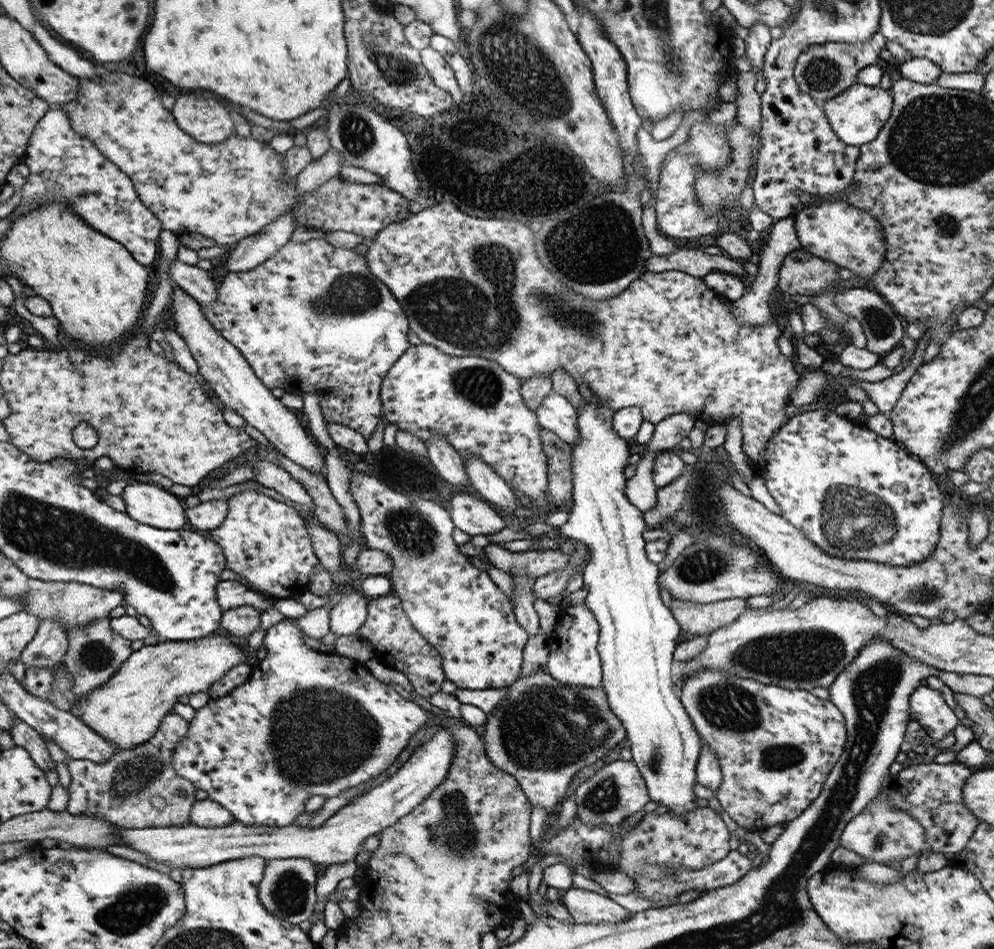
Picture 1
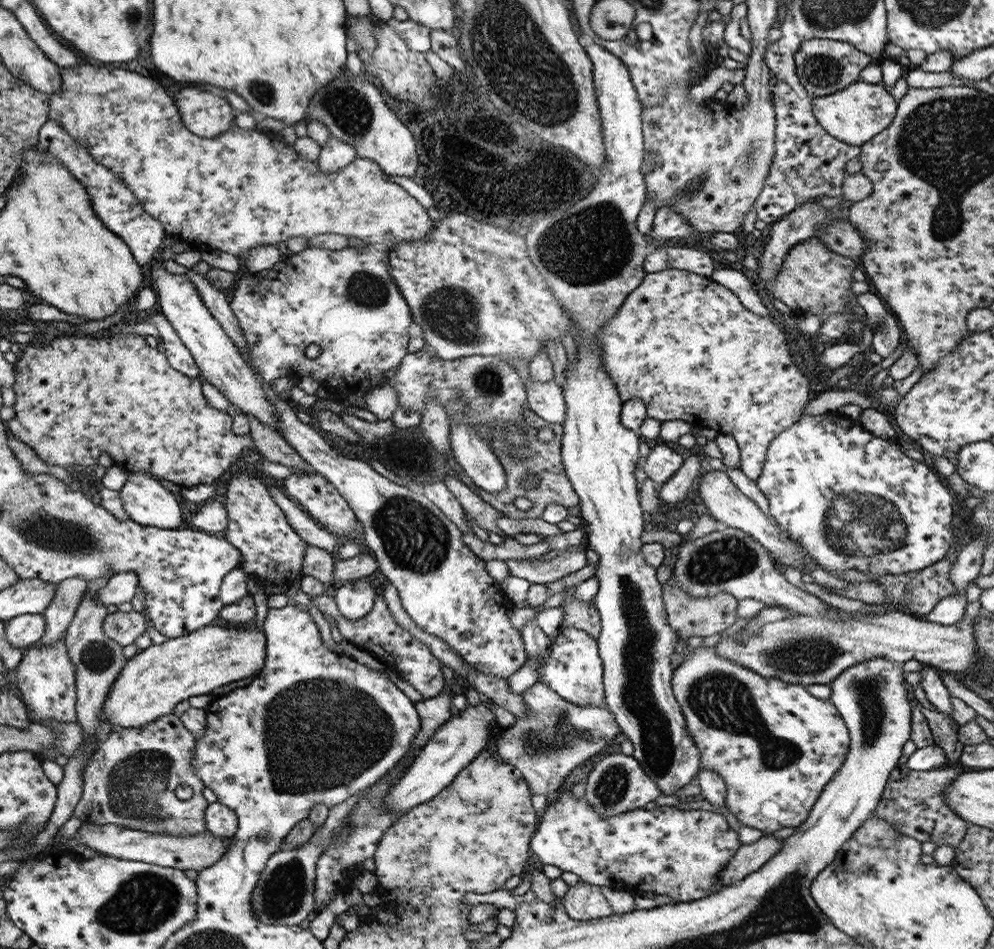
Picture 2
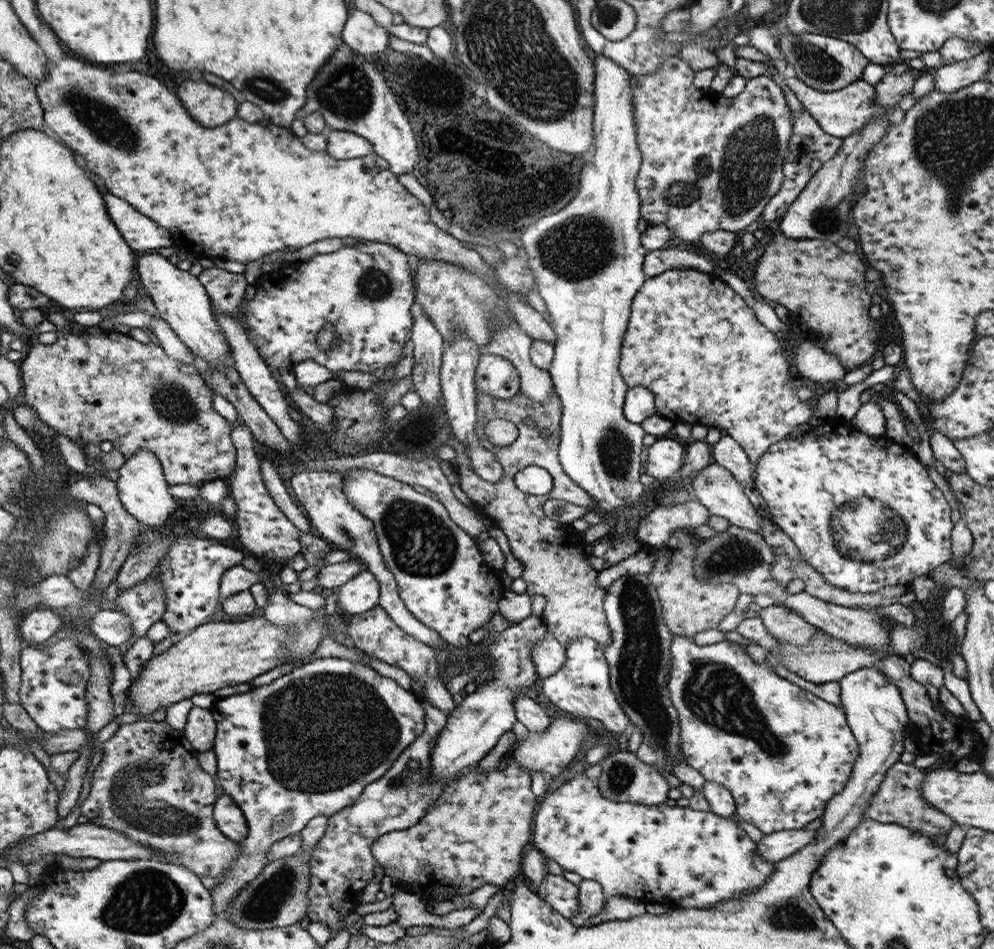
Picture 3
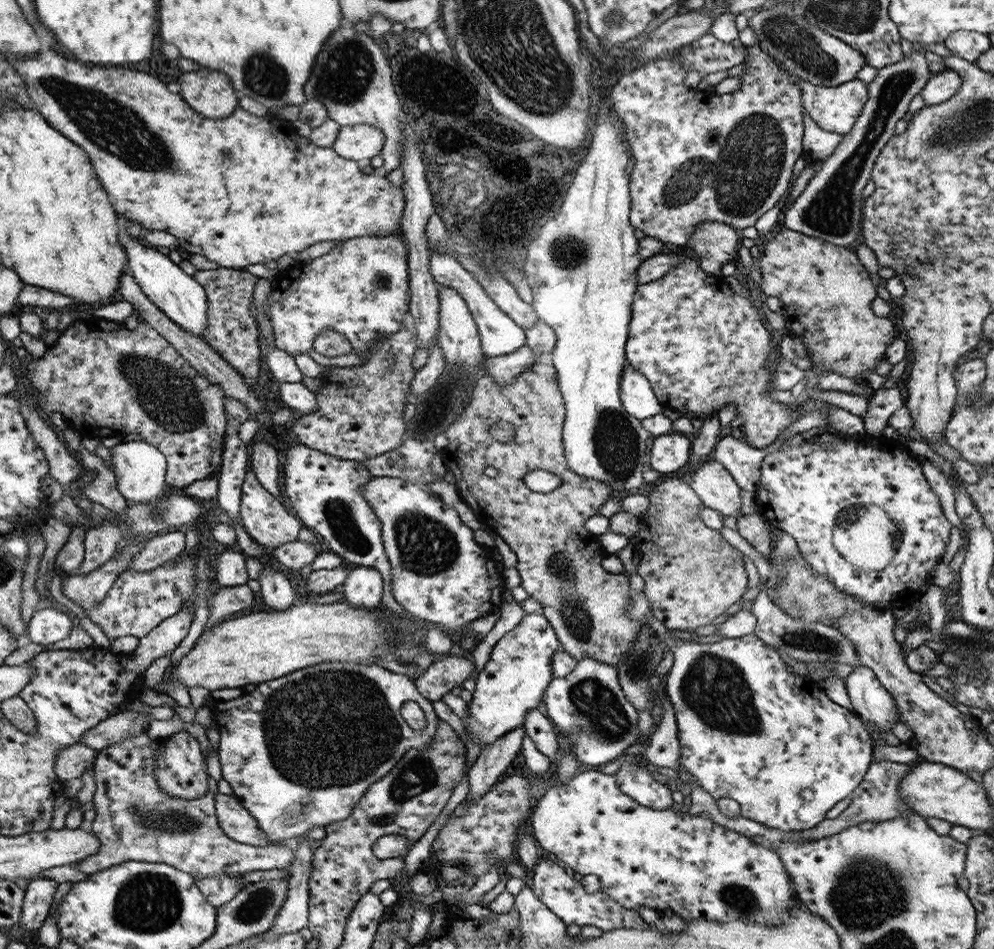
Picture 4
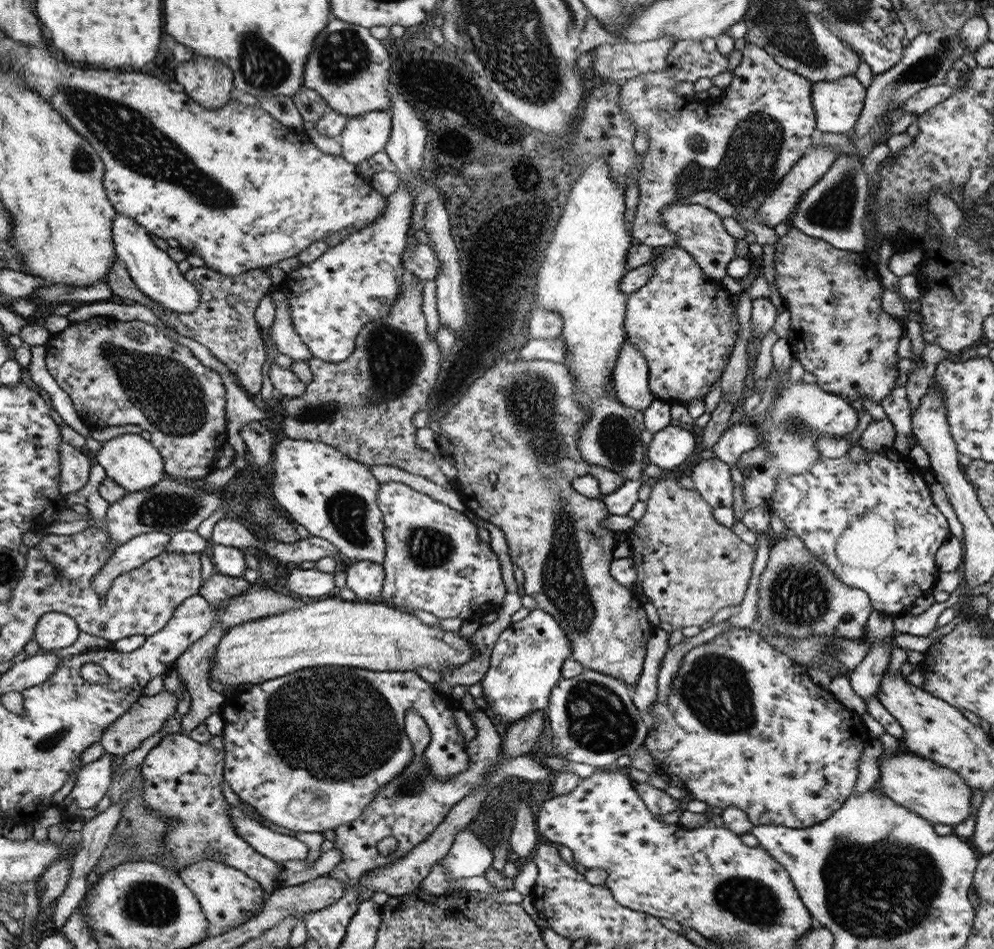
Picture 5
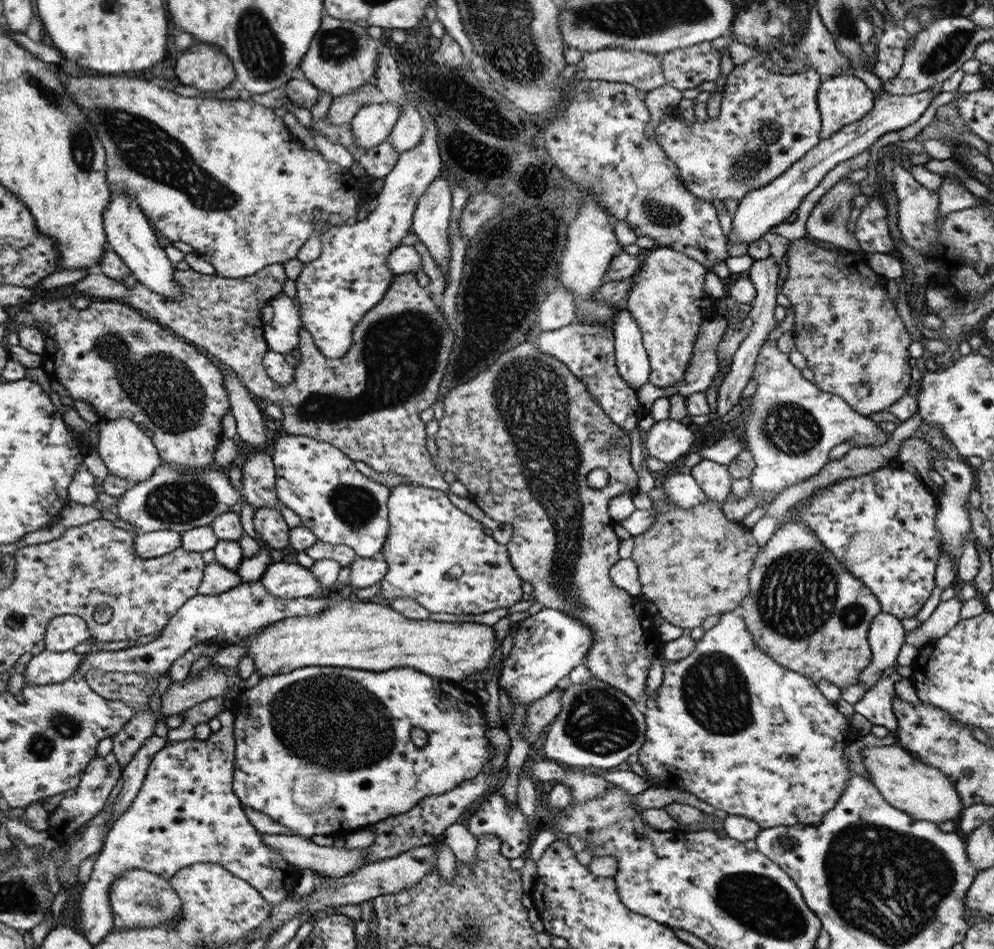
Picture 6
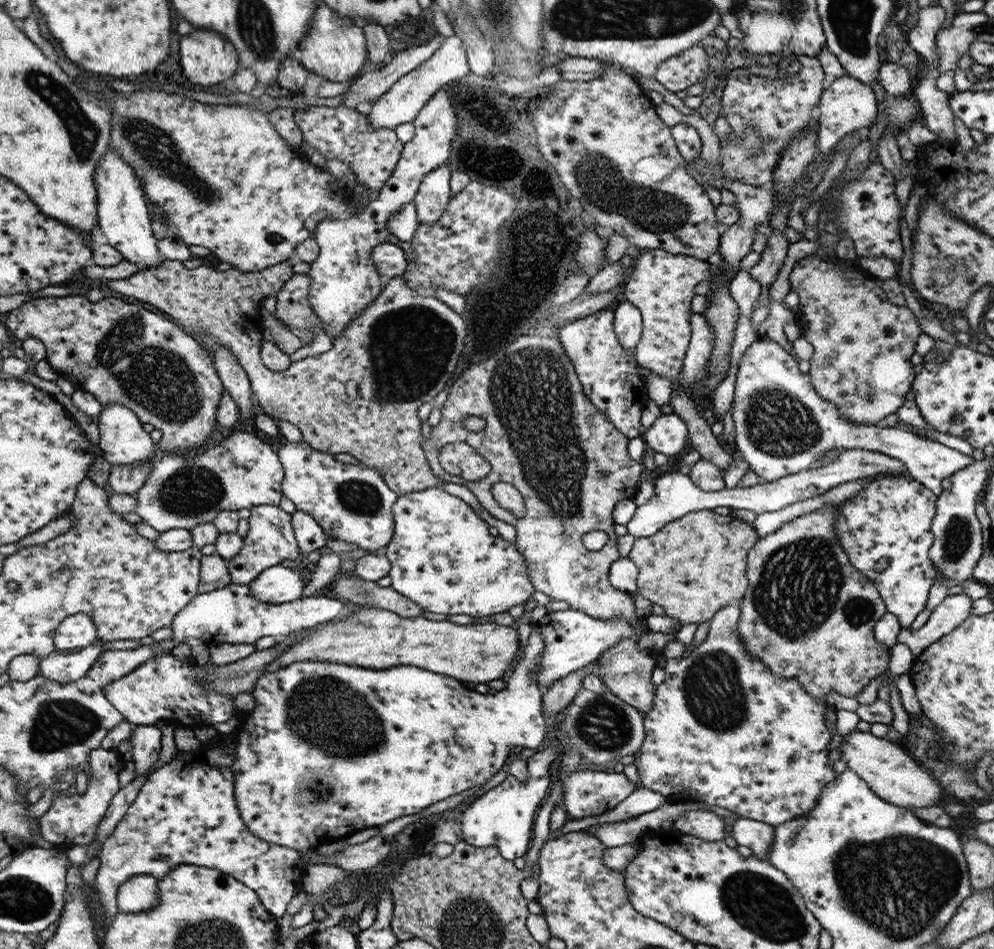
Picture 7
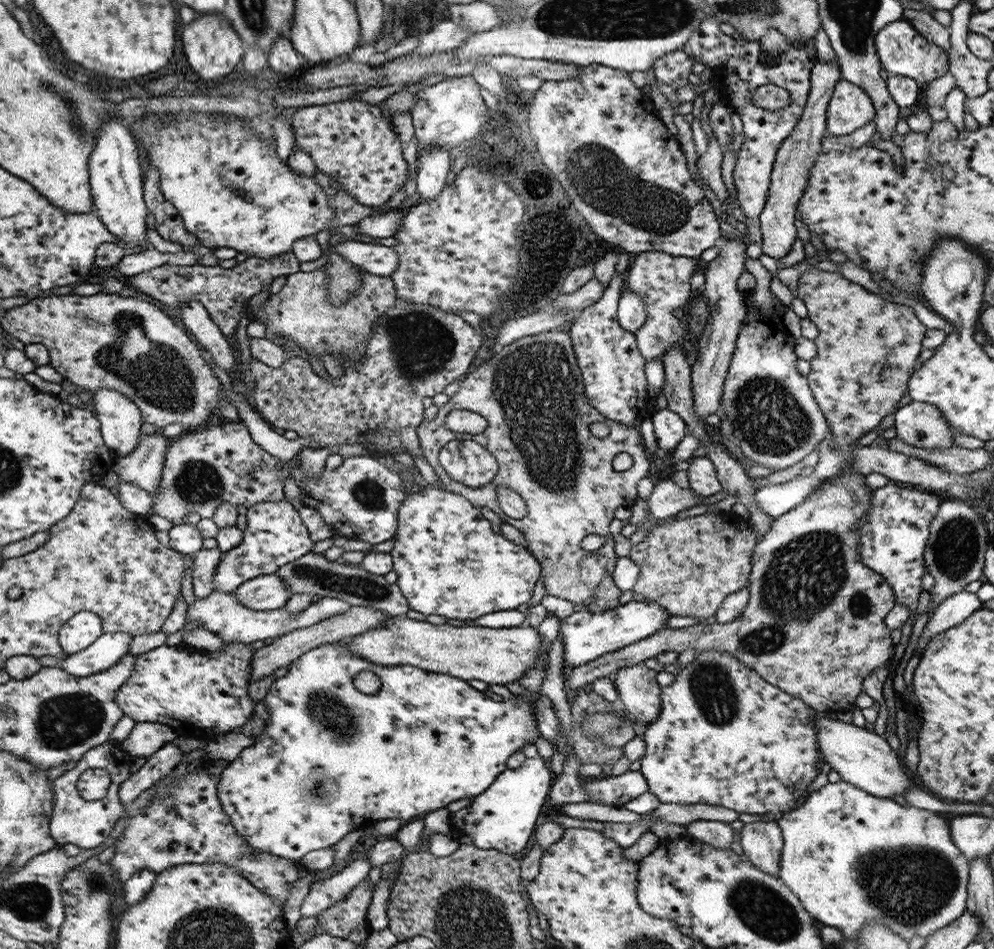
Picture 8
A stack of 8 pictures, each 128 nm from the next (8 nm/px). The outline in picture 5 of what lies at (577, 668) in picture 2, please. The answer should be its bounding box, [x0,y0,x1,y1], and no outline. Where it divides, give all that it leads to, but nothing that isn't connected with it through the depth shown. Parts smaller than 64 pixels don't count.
[546,667,649,769]

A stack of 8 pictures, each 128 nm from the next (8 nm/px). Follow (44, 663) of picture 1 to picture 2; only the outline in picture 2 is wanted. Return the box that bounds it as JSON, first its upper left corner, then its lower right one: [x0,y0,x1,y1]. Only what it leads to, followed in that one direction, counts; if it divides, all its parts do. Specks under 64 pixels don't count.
[33,577,87,648]

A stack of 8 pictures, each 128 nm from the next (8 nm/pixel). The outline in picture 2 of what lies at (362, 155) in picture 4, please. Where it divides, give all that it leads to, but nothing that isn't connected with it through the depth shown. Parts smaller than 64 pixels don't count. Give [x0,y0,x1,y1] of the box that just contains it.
[316,135,356,174]

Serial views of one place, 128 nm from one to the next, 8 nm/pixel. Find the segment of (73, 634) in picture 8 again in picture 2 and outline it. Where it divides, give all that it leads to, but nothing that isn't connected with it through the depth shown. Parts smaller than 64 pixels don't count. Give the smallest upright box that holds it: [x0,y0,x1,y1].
[4,614,47,650]

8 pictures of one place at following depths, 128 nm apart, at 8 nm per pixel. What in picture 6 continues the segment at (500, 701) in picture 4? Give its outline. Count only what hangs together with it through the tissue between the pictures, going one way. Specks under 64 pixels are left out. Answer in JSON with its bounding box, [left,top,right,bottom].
[498,609,594,706]

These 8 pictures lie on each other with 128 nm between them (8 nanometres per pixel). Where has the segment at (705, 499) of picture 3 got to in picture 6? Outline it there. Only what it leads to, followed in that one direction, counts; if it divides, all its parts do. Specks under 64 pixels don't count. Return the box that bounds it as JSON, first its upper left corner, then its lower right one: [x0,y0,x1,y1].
[691,459,732,504]

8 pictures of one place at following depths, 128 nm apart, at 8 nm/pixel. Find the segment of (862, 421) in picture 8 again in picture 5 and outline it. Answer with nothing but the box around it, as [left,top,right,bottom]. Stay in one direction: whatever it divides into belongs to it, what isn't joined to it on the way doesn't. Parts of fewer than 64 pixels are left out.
[775,226,906,400]

